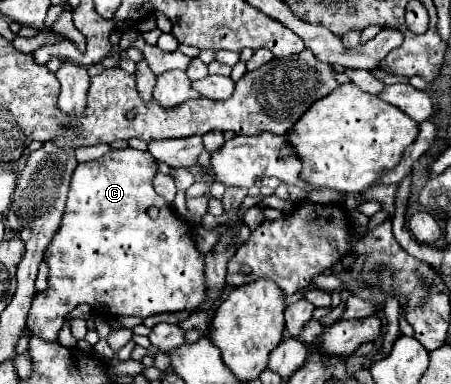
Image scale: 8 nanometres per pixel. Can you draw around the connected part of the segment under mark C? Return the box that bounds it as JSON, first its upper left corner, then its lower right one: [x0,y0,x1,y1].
[27,149,205,341]

